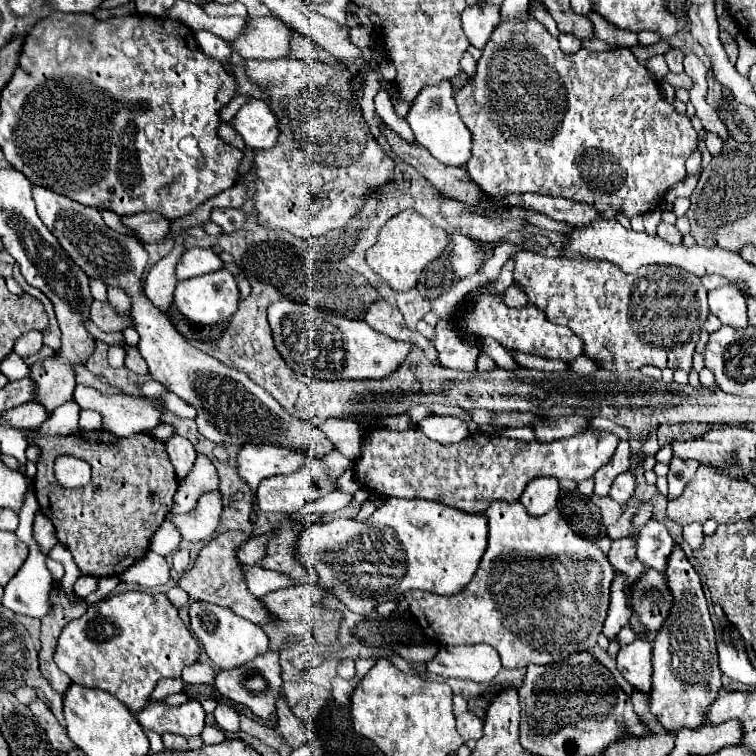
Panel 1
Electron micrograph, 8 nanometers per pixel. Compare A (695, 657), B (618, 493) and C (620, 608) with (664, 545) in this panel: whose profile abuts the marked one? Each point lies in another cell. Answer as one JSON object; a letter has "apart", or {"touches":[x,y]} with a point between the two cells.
{"A":{"touches":[668,557]},"B":"apart","C":"apart"}

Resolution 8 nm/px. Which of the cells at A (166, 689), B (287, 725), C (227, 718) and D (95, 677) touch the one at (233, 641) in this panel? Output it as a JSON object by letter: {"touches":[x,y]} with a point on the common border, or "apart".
{"A":"apart","B":"apart","C":"apart","D":{"touches":[194,636]}}

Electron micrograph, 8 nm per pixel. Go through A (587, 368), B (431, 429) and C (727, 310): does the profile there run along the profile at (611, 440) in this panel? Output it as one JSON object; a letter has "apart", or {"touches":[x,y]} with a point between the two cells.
{"A":"apart","B":{"touches":[439,441]},"C":"apart"}

